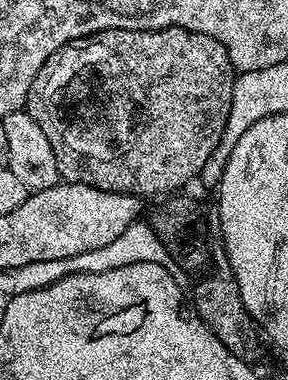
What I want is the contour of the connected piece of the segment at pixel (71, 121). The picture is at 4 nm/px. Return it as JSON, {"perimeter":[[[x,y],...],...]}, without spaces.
{"perimeter":[[[181,27],[168,29],[110,29],[94,33],[71,41],[61,51],[57,51],[37,71],[37,79],[33,79],[33,87],[29,87],[25,111],[33,119],[37,119],[37,127],[45,131],[45,139],[55,149],[59,176],[64,182],[79,181],[83,185],[92,185],[114,193],[133,193],[140,198],[158,198],[160,195],[171,195],[182,185],[194,182],[198,178],[201,167],[205,167],[205,159],[213,155],[213,147],[221,143],[221,135],[225,131],[225,123],[229,119],[229,107],[233,107],[233,87],[237,71],[229,59],[227,49],[217,39],[209,35],[201,35],[197,31],[189,31]]]}

